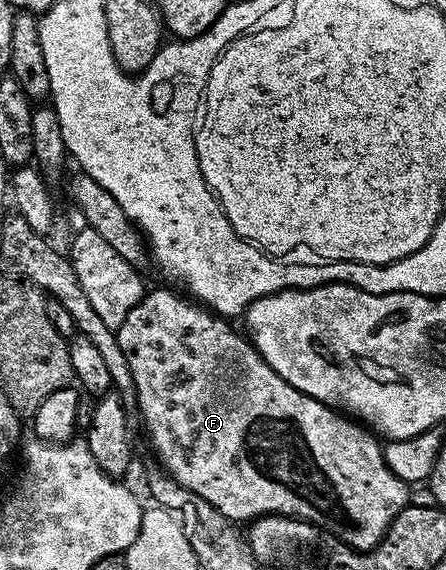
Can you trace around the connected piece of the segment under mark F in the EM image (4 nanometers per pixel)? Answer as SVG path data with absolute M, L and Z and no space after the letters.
M155 288L146 293L142 300L129 310L125 322L117 330L121 354L125 354L125 362L129 362L129 370L133 374L135 383L135 398L137 412L147 419L151 427L151 444L159 455L162 471L173 477L185 490L205 498L209 506L221 510L221 514L228 516L232 522L250 522L257 516L295 516L299 520L308 520L311 524L326 526L331 533L344 544L354 548L356 552L369 552L383 540L387 527L401 514L403 508L409 504L409 486L389 466L383 457L383 444L362 423L340 414L336 409L323 404L319 400L307 396L301 390L289 386L285 378L278 376L255 349L254 344L246 335L234 332L224 317L200 306L198 303L182 300L175 292L167 288Z

